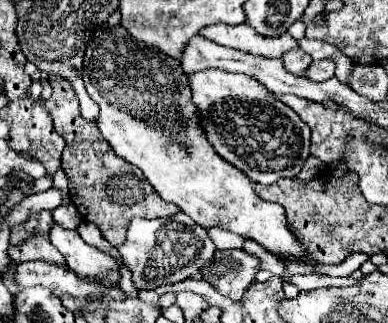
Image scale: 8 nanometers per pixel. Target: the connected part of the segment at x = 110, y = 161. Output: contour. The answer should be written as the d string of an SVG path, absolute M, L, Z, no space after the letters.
M55 75L49 77L49 83L53 87L53 95L45 105L53 117L55 131L67 141L61 161L63 171L69 179L69 197L81 213L83 221L97 225L103 237L113 247L119 247L125 241L125 231L133 217L157 219L171 217L171 213L177 213L179 209L171 203L165 203L135 165L115 155L111 145L103 141L103 135L99 133L97 125L81 117L79 99L75 97L75 93L71 93L71 83Z

